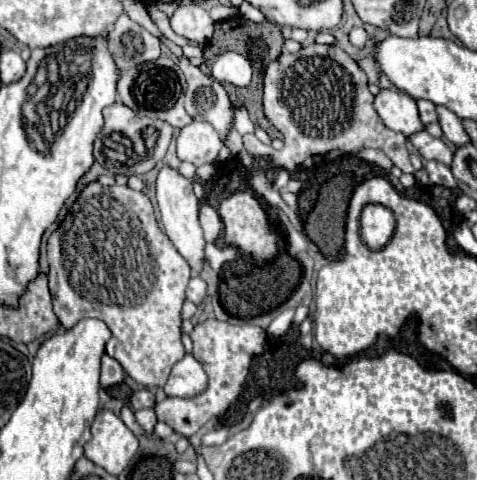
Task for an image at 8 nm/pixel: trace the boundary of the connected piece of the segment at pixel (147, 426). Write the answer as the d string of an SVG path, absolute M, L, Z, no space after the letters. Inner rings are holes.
M153 409L135 411L135 419L137 419L137 423L139 423L145 431L153 431L155 425L157 425L157 417L155 417L155 411L153 411Z

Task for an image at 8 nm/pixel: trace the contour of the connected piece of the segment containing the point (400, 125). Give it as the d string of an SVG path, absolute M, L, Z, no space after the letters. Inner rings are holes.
M381 89L381 93L375 97L375 111L389 129L403 133L405 137L411 137L415 131L425 129L419 119L417 103L403 91Z

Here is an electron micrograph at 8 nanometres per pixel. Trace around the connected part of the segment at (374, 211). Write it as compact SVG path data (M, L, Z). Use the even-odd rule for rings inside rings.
M367 205L359 217L361 239L373 251L387 245L395 231L395 217L383 205Z

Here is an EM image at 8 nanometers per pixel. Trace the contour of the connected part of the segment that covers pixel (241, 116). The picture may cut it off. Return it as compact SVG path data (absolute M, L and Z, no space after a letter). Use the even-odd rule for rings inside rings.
M245 107L237 109L237 133L245 135L245 133L253 133L253 121L249 119L249 113Z

